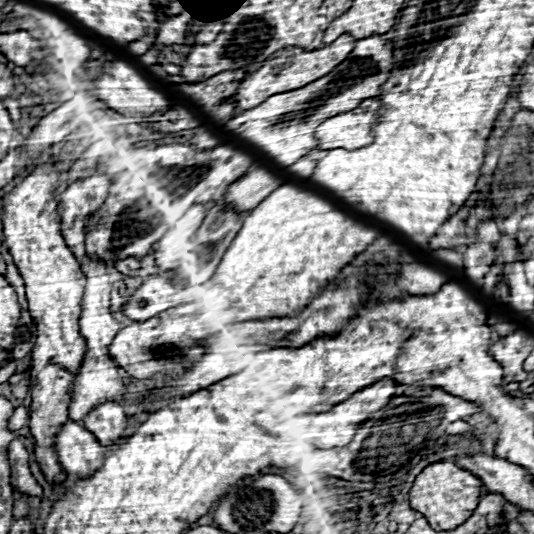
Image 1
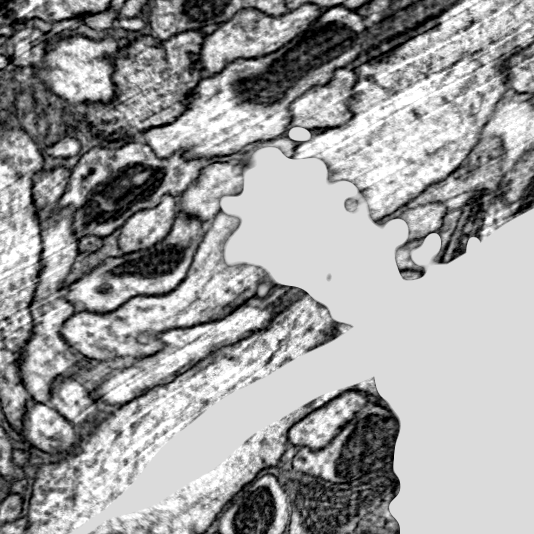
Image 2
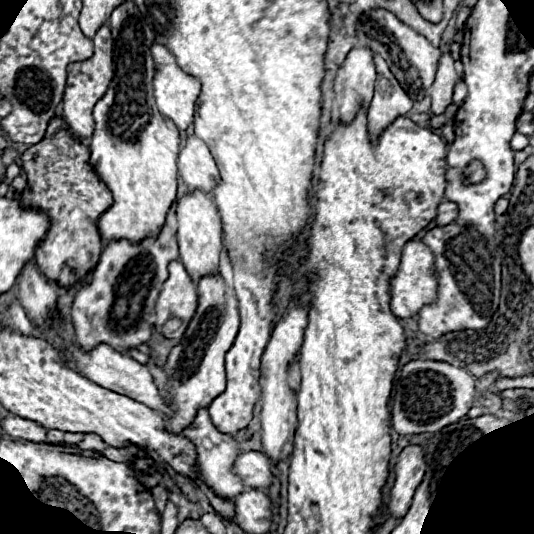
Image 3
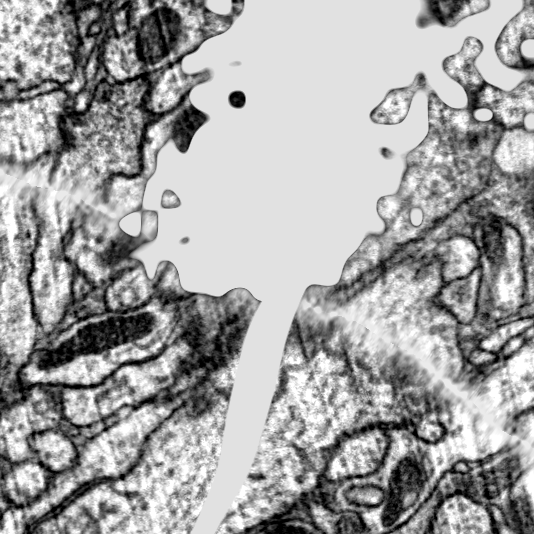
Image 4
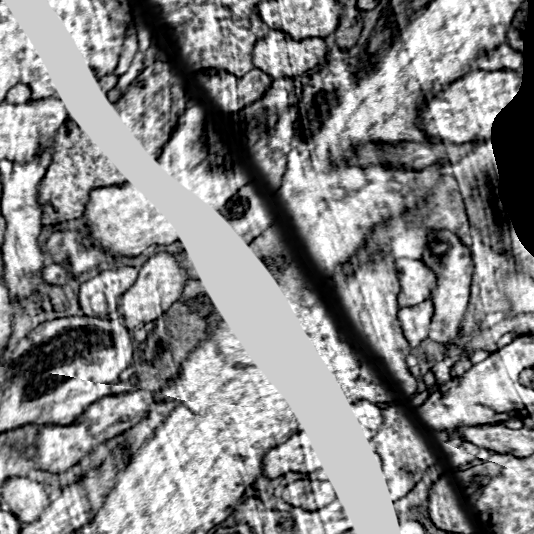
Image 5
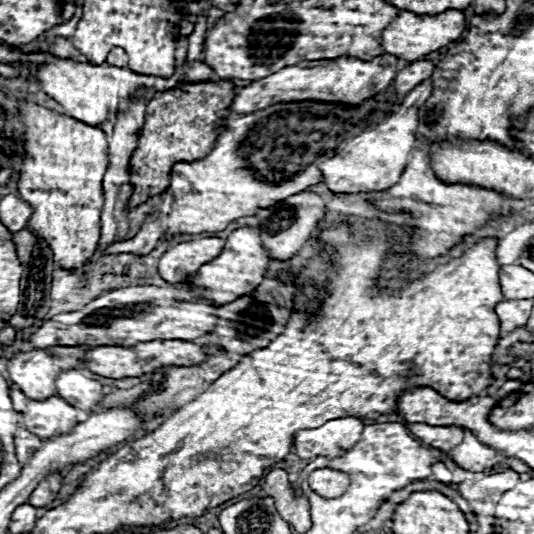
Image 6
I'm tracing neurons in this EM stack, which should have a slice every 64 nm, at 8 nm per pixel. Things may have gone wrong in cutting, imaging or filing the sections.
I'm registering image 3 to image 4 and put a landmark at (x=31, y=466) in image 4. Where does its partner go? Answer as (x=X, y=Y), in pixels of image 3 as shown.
(x=240, y=495)

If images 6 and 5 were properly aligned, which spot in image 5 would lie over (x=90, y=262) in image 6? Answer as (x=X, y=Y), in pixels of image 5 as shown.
(x=4, y=293)

